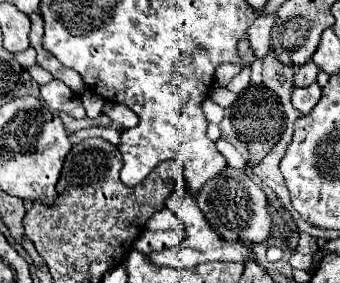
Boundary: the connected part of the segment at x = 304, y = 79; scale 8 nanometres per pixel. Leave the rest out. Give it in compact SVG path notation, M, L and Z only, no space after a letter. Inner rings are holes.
M308 61L306 65L302 65L296 75L294 75L294 87L308 87L312 83L316 83L316 75L318 75L318 67Z

